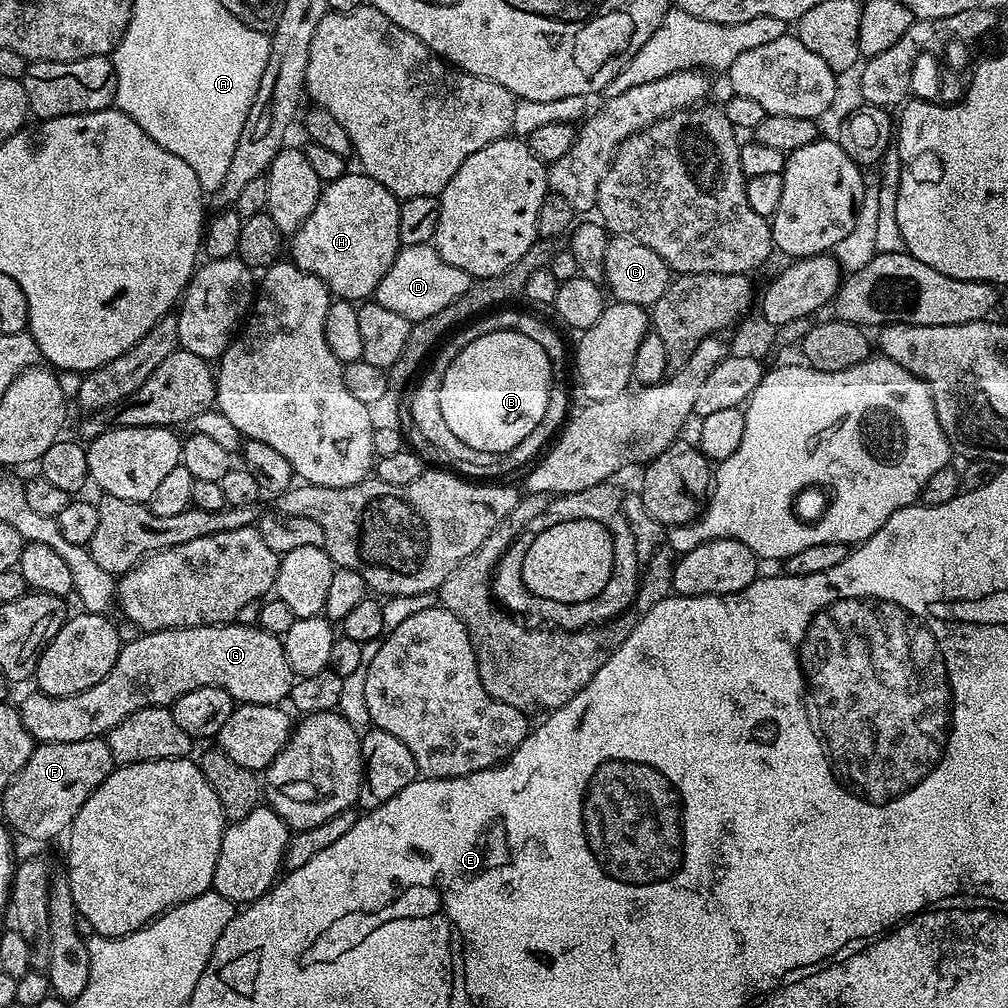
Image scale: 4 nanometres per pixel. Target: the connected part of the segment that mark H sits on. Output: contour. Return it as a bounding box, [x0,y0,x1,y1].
[290,171,402,302]

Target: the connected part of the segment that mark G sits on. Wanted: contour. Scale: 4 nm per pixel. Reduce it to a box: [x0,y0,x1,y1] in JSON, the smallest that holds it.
[18,622,294,744]

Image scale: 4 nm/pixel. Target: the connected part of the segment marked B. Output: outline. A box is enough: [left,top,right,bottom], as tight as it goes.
[442,332,554,451]

